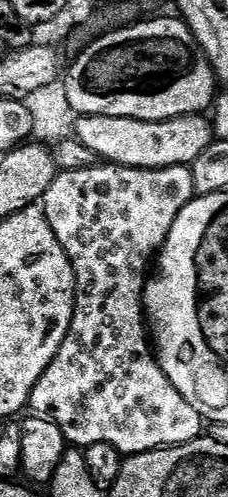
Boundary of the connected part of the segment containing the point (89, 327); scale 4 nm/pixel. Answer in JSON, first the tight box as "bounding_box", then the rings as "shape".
{"bounding_box":[29,163,204,455],"shape":[[[109,163],[56,174],[54,183],[42,199],[41,208],[49,219],[49,227],[53,227],[53,235],[57,235],[75,269],[77,288],[75,314],[67,338],[41,379],[37,379],[29,409],[34,416],[57,423],[72,446],[109,443],[117,447],[119,453],[134,455],[184,445],[204,436],[203,416],[189,407],[181,391],[169,383],[169,375],[165,375],[149,344],[149,329],[143,312],[143,286],[149,280],[149,270],[167,241],[177,215],[196,196],[188,166],[139,169]]]}

